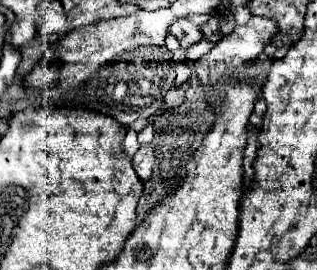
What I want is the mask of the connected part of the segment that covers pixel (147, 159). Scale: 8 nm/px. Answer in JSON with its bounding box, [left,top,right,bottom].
[132,145,154,181]

